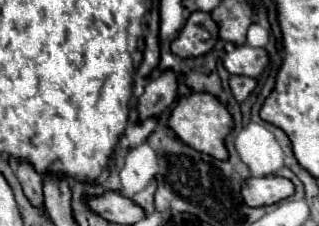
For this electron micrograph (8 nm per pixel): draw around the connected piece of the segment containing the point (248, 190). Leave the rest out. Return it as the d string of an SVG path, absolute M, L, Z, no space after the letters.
M267 175L267 177L249 177L243 181L241 195L243 201L249 207L261 207L261 205L273 205L281 199L291 197L295 191L293 183L285 177Z

